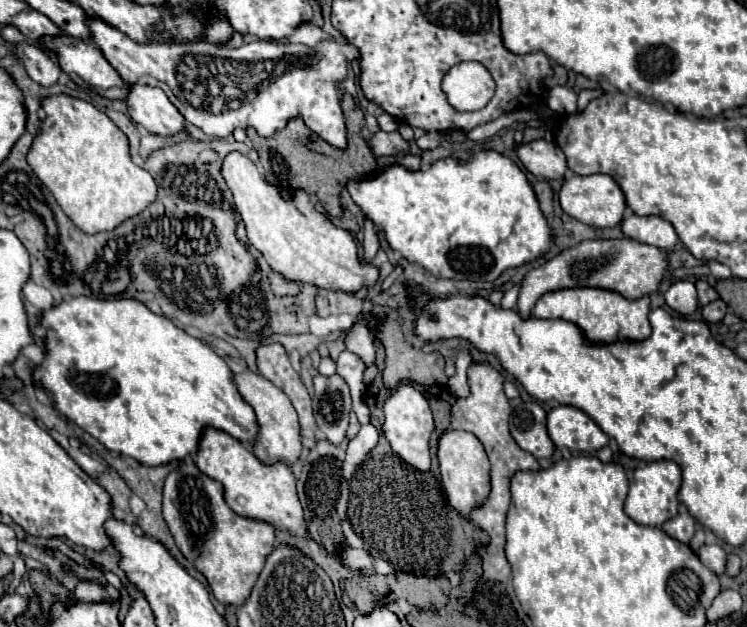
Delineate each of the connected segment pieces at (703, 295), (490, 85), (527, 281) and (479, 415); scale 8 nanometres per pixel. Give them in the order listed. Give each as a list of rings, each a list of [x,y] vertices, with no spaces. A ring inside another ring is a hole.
[[[698,280],[698,282],[696,282],[696,290],[698,290],[698,300],[700,300],[702,306],[704,306],[704,304],[710,304],[710,302],[714,302],[714,300],[718,298],[716,290],[714,290],[706,280]]]
[[[460,62],[444,76],[442,90],[448,104],[458,112],[474,112],[494,96],[496,84],[480,62]]]
[[[630,238],[622,240],[584,240],[578,246],[554,256],[546,264],[530,270],[522,278],[520,294],[518,294],[518,314],[520,318],[528,320],[532,316],[532,308],[536,300],[554,290],[564,288],[602,288],[618,292],[620,296],[628,300],[638,300],[642,296],[652,294],[658,290],[658,284],[664,276],[668,262],[666,254],[654,246],[646,246],[640,242],[634,242]]]
[[[470,364],[468,368],[468,386],[470,386],[470,396],[458,398],[452,406],[452,418],[450,426],[454,428],[464,428],[472,432],[482,444],[490,462],[492,462],[492,494],[486,498],[482,506],[476,508],[476,528],[482,528],[490,534],[490,546],[480,550],[482,562],[484,562],[484,580],[496,580],[496,582],[506,582],[510,578],[510,564],[504,556],[504,544],[506,544],[506,512],[510,506],[510,478],[518,470],[538,470],[538,460],[524,452],[510,436],[508,432],[508,418],[510,418],[510,402],[504,394],[504,378],[500,370],[492,368],[490,364]],[[496,550],[496,564],[492,564],[492,556]]]

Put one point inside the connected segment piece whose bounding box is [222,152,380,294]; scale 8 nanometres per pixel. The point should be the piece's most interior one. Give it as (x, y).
(303, 245)

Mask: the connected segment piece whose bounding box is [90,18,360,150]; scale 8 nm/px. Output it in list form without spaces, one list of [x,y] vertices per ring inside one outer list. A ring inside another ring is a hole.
[[[90,18],[90,30],[94,30],[94,44],[104,52],[106,60],[120,72],[120,76],[128,82],[128,84],[146,84],[146,86],[158,86],[166,92],[166,96],[170,98],[170,102],[174,102],[174,106],[178,106],[178,110],[184,114],[184,118],[198,126],[206,136],[210,138],[228,138],[236,128],[254,128],[260,136],[272,136],[274,132],[282,130],[290,120],[294,118],[300,118],[312,132],[316,132],[320,138],[324,138],[328,144],[336,146],[336,148],[342,148],[346,150],[348,148],[348,136],[346,136],[346,120],[344,120],[344,114],[342,114],[342,106],[340,106],[340,100],[342,100],[342,90],[340,90],[340,82],[344,82],[346,74],[348,74],[348,62],[352,60],[360,60],[360,52],[344,42],[344,40],[332,40],[332,38],[326,38],[322,40],[318,46],[314,48],[308,48],[304,44],[280,44],[280,42],[266,42],[266,40],[256,40],[256,42],[250,42],[250,44],[244,44],[240,48],[230,48],[230,46],[214,46],[214,44],[208,44],[208,42],[198,42],[198,44],[138,44],[134,40],[130,40],[124,32],[120,30],[114,30],[112,26],[108,26],[106,22],[102,20],[96,20],[96,18]],[[294,60],[300,62],[300,66],[294,64]]]

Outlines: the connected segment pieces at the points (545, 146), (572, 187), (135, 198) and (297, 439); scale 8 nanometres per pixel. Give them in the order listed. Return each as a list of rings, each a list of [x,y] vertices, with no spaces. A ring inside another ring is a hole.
[[[534,140],[530,144],[520,144],[516,152],[526,170],[538,178],[542,176],[546,180],[560,180],[568,170],[566,156],[554,142]]]
[[[592,174],[592,176],[570,176],[564,180],[560,190],[560,204],[566,214],[572,218],[594,226],[594,228],[614,228],[620,226],[626,212],[626,198],[622,188],[608,174]]]
[[[66,94],[46,98],[42,108],[46,120],[28,152],[28,164],[84,234],[114,230],[156,202],[154,178],[132,162],[126,134],[104,112]]]
[[[244,372],[244,374],[236,374],[234,376],[236,386],[240,390],[240,394],[244,396],[244,400],[254,408],[258,424],[260,424],[260,434],[256,438],[256,444],[252,446],[252,452],[256,454],[256,458],[262,464],[286,464],[292,466],[300,454],[302,454],[302,436],[300,436],[300,424],[298,424],[298,414],[290,402],[290,398],[276,388],[270,380],[266,380],[260,374],[254,372]]]

